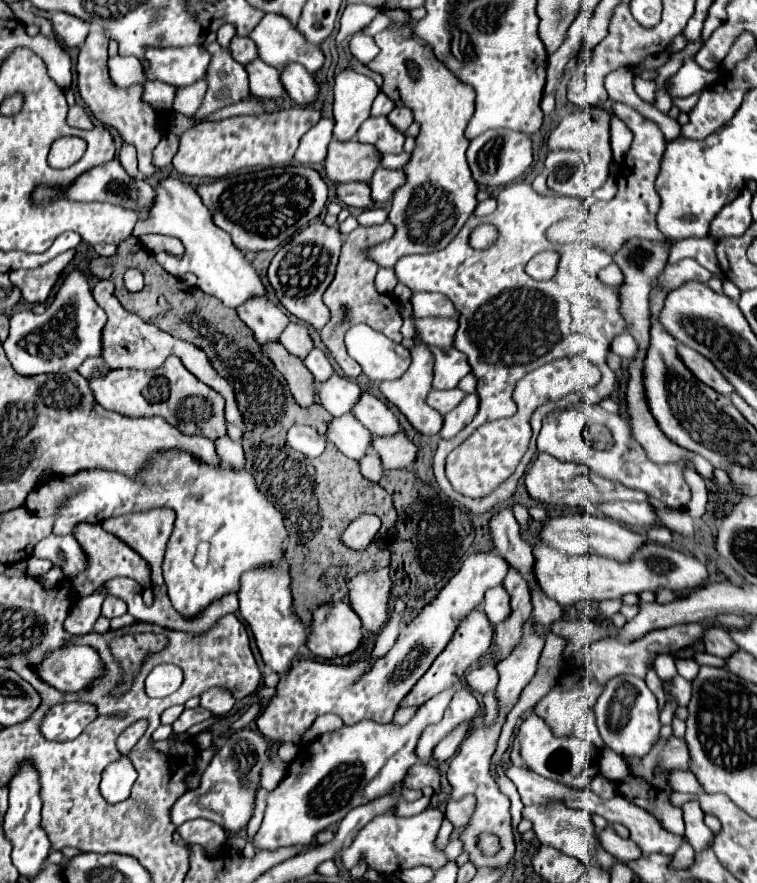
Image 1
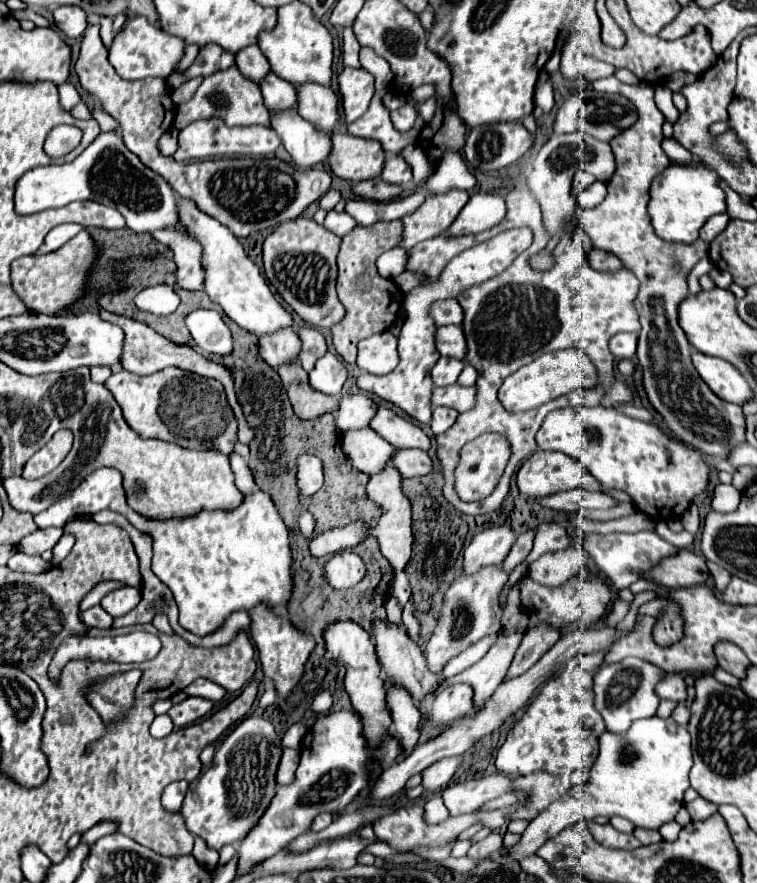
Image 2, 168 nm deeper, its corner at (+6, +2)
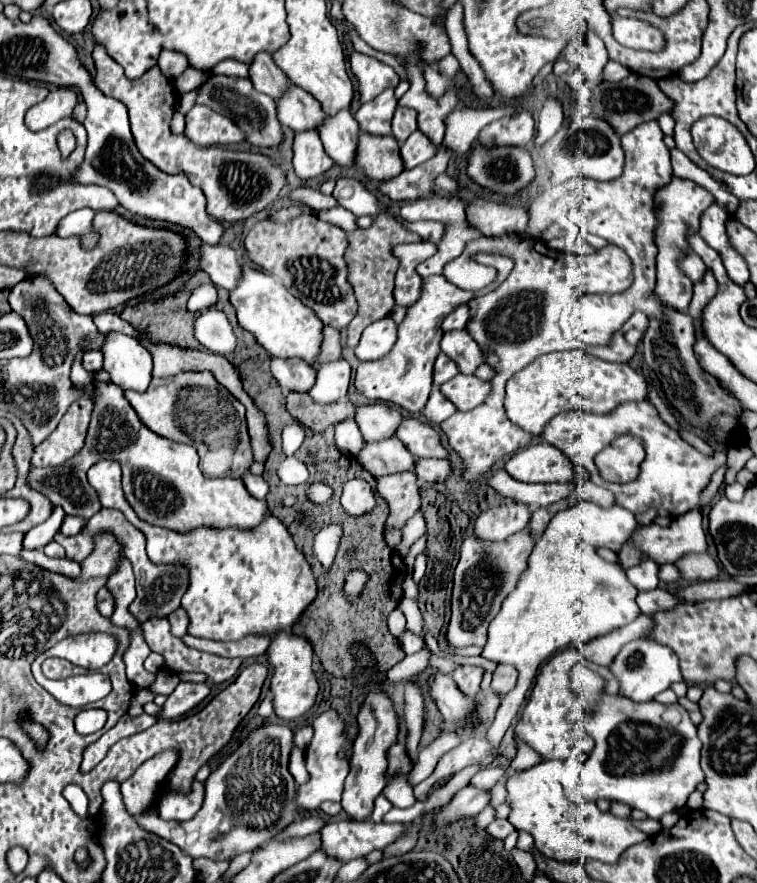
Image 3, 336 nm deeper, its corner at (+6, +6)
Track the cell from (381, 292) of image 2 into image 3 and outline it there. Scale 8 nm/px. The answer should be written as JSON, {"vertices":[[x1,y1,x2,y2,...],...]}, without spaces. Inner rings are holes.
{"vertices":[[378,214,374,218,374,224,366,230,358,228,348,234,350,248,346,252,348,264,350,264,350,282,354,286,354,294,358,300,358,314,348,324,348,346,356,346,364,328,384,316,390,314,394,308,394,274,398,270,398,258,392,254,392,248,398,244,408,242,422,242,422,238,414,232,408,232,396,222,394,218,388,218,388,214]]}

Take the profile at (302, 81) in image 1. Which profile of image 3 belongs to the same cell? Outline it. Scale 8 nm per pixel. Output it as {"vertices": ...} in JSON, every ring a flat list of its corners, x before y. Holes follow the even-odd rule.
{"vertices":[[342,110,340,114,326,118,318,132,324,142,326,154,338,166,344,166,344,168,356,166,356,148,358,148,360,126,348,110]]}

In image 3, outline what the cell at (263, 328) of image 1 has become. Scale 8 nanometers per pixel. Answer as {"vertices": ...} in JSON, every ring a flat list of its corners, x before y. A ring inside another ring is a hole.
{"vertices":[[272,358,272,374,286,392,310,392,316,372,300,358]]}

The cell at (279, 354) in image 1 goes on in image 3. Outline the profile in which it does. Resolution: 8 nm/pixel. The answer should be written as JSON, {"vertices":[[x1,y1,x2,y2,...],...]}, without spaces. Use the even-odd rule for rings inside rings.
{"vertices":[[288,392,286,406,288,412,312,432,324,432,328,426,336,426,338,422,354,418,356,414,356,408,348,398,344,398,344,402,334,402,332,406,320,406,318,402,312,402,308,394]]}

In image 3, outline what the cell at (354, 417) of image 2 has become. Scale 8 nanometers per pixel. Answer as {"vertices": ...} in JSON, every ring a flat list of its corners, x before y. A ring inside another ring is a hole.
{"vertices":[[368,404,356,408,354,420,366,442,380,442,396,436,402,414,388,404]]}

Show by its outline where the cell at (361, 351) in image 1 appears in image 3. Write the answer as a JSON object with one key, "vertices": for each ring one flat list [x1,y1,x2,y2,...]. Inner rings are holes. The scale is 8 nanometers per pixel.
{"vertices":[[390,316,382,318,378,322,372,322,364,330,364,334,360,338,360,344,356,346,356,356,360,360,382,358,394,346,394,342,396,342,396,330,398,330,398,326,394,324,394,320]]}

